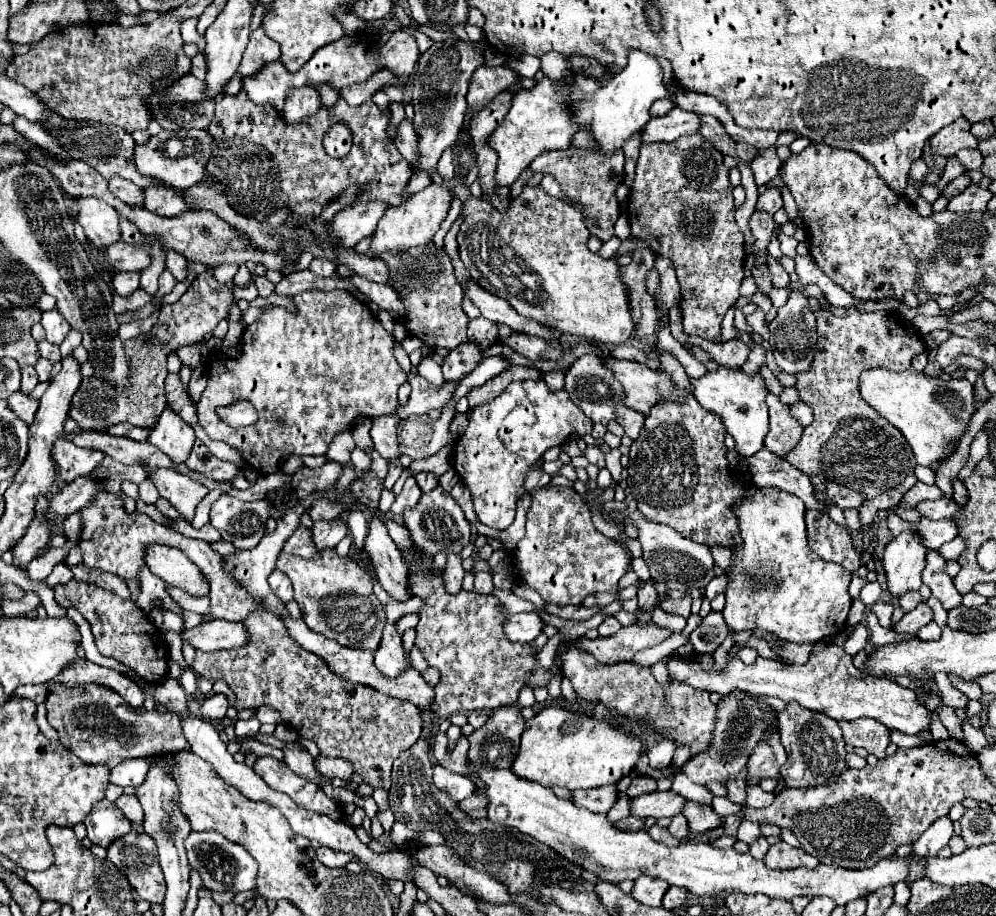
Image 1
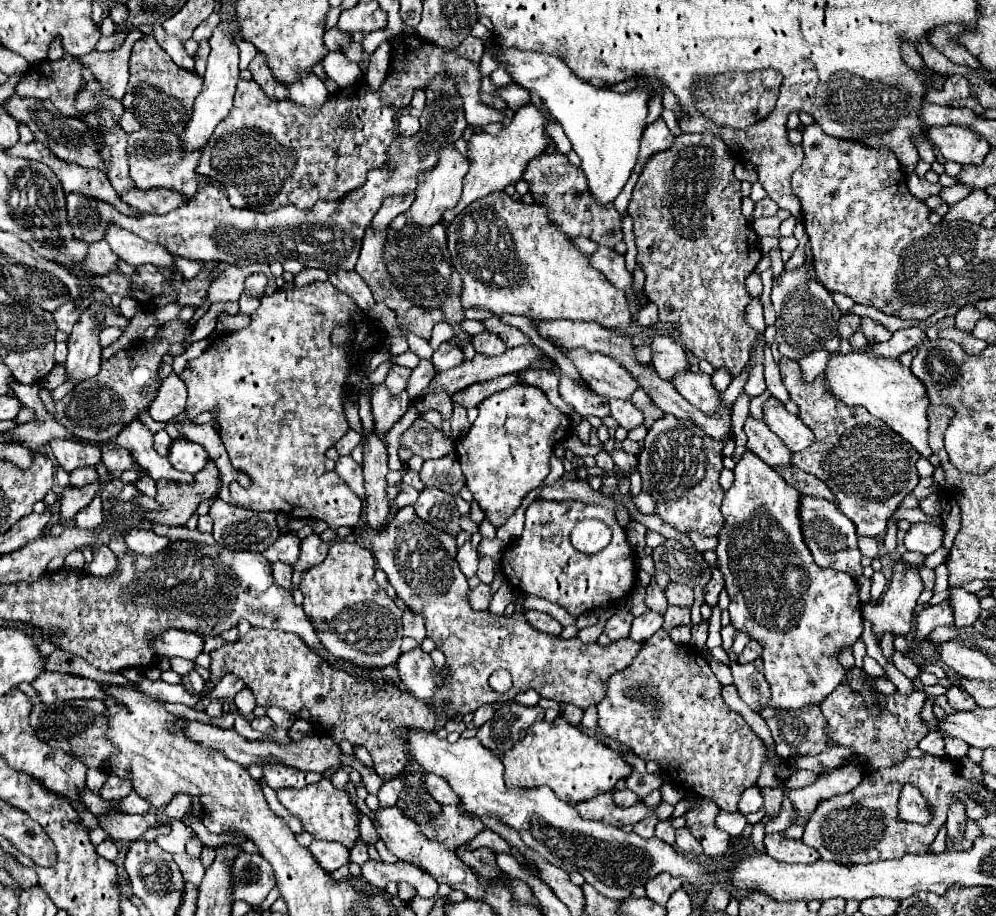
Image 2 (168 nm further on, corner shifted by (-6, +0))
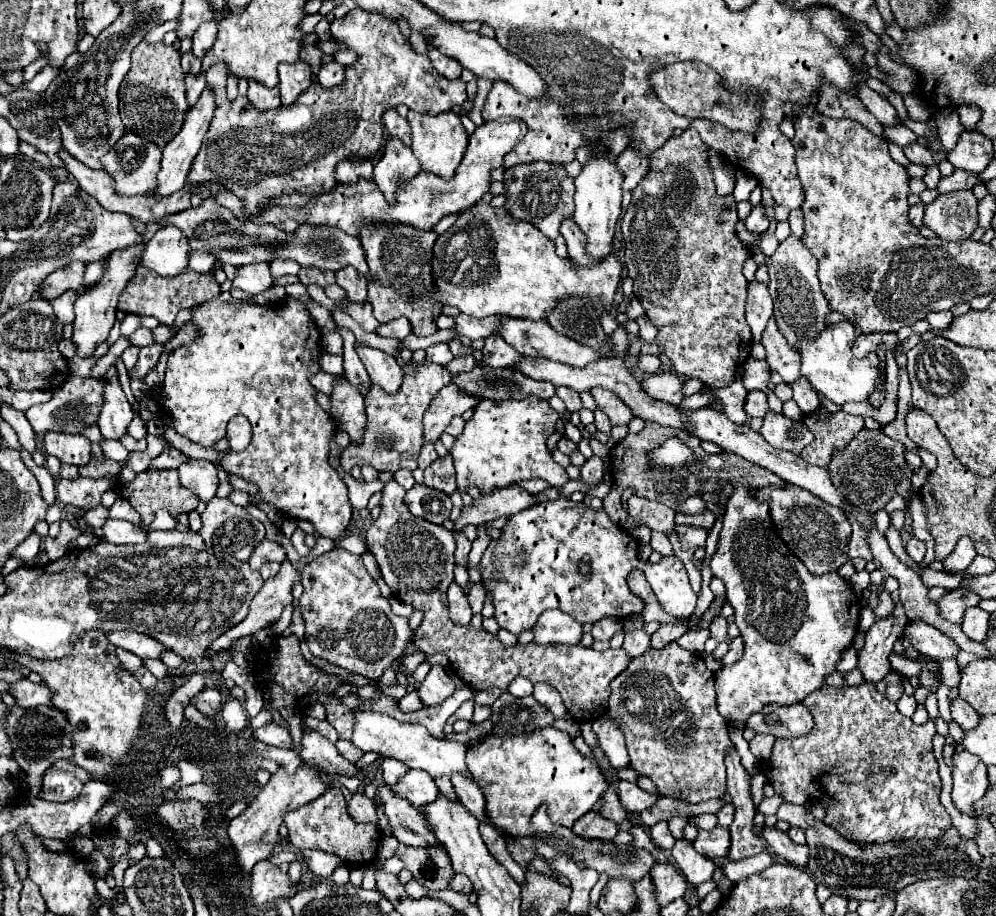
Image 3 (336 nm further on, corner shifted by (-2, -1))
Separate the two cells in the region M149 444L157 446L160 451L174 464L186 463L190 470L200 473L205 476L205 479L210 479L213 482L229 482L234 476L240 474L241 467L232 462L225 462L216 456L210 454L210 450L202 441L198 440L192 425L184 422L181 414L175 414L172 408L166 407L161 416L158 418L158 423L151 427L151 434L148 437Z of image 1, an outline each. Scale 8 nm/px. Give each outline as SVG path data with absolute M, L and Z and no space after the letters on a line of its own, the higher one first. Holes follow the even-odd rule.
M166 407L158 423L151 427L148 442L169 456L174 464L183 464L187 462L196 439L192 425L184 422L181 414L175 414L172 408Z
M196 439L193 450L185 463L193 472L200 473L205 476L205 479L219 483L229 482L241 471L241 467L237 464L225 462L210 454L207 446L198 439Z

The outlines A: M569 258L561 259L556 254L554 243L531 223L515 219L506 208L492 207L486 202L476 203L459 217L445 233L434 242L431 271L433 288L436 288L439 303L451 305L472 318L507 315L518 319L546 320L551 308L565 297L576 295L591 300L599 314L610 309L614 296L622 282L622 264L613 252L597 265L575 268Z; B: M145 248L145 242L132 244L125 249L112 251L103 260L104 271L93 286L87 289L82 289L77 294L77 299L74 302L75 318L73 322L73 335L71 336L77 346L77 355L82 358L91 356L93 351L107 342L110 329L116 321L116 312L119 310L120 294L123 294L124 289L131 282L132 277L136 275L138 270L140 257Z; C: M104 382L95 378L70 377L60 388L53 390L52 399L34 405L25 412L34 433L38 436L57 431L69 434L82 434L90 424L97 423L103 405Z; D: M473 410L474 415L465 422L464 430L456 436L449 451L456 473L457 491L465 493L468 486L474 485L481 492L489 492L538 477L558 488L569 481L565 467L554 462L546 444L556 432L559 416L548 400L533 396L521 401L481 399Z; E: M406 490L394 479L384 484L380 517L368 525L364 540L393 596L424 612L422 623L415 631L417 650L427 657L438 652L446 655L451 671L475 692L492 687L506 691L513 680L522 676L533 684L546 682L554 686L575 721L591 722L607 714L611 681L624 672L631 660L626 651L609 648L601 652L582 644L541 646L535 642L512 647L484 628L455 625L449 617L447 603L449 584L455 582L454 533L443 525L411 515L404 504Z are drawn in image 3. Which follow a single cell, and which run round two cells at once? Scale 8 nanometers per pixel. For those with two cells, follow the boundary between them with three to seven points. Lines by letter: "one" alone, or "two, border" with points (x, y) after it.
A: one
B: one
C: one
D: one
E: one

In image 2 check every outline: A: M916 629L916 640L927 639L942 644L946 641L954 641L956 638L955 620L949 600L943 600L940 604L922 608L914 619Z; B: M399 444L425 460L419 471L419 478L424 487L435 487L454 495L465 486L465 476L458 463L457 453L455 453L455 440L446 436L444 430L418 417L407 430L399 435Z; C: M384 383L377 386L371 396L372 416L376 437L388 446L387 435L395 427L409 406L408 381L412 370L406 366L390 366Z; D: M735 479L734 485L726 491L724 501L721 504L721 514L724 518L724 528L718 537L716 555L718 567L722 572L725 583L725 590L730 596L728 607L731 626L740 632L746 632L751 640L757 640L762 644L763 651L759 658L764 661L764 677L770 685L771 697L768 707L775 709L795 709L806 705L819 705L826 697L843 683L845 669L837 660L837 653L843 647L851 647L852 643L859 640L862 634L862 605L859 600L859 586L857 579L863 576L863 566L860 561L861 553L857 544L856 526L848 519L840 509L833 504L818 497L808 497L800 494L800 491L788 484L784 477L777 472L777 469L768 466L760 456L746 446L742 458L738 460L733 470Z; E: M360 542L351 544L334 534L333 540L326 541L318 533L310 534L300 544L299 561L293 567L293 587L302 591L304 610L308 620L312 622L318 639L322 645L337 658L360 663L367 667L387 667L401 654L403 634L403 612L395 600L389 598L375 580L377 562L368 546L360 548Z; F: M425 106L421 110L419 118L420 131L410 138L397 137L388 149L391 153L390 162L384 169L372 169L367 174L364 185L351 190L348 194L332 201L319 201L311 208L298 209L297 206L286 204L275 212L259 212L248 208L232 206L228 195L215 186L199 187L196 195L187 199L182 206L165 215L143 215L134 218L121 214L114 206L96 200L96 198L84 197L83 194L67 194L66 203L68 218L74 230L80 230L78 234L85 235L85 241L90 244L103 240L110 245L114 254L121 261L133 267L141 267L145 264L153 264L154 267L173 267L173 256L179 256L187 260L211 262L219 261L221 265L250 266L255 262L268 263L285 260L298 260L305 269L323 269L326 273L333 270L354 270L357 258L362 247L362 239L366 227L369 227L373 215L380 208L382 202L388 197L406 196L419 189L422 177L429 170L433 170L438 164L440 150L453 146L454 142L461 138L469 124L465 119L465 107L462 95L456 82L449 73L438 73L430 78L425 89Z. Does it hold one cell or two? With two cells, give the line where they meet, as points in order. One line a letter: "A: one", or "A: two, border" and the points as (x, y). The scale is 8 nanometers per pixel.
A: two, border (953, 625), (940, 624), (927, 637)
B: two, border (454, 453), (448, 453), (439, 458), (431, 458), (425, 461)
C: two, border (384, 383), (387, 391), (394, 397), (402, 392), (406, 392)
D: two, border (802, 495), (799, 504), (801, 531), (813, 560), (821, 567), (846, 571), (856, 579)
E: two, border (344, 541), (333, 544), (319, 563), (306, 568), (300, 574), (297, 587)
F: two, border (103, 238), (104, 228), (113, 221), (149, 241), (160, 243), (173, 255)

